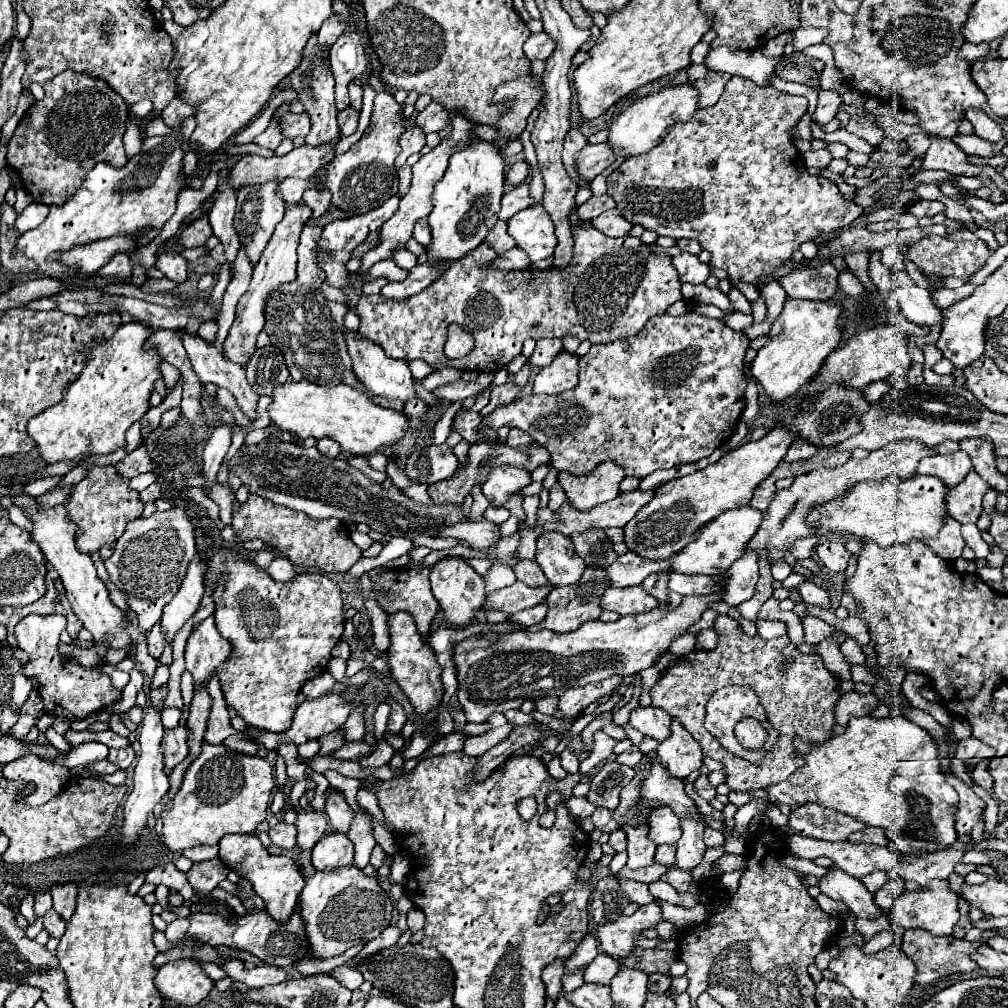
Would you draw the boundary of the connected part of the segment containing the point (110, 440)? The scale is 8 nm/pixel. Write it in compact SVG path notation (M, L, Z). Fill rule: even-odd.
M125 323L121 325L115 335L91 349L91 359L79 373L79 379L69 383L63 389L63 399L45 409L43 413L29 419L27 429L29 437L37 443L39 457L45 463L59 463L59 461L73 461L87 455L111 455L117 449L125 447L125 431L131 423L139 421L149 409L149 393L153 391L153 381L161 375L159 363L161 357L155 351L143 351L143 341L151 335L151 329L143 323Z

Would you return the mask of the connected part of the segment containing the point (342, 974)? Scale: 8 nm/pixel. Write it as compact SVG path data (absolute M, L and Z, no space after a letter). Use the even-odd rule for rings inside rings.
M335 967L335 971L331 973L337 981L341 981L347 989L355 991L361 983L363 983L363 975L357 969L349 969L349 967Z

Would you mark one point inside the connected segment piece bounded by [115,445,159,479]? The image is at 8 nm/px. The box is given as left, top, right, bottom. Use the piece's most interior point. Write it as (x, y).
(136, 462)

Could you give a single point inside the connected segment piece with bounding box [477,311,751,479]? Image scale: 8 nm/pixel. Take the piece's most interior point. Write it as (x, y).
(674, 394)

